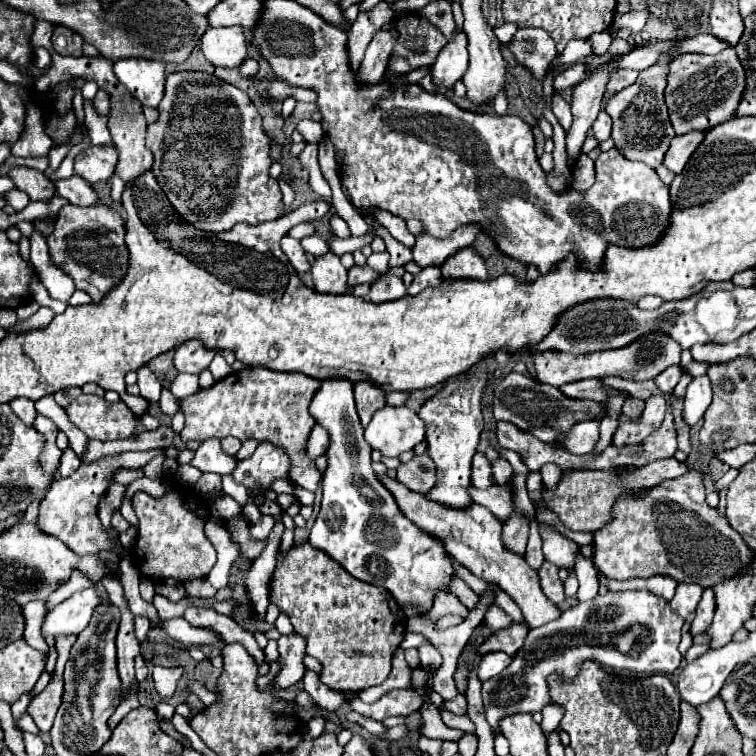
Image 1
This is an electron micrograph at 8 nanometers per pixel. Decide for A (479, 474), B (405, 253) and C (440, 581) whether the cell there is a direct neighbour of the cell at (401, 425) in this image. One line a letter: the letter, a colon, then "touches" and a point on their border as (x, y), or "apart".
A: apart
B: apart
C: touches (365, 439)

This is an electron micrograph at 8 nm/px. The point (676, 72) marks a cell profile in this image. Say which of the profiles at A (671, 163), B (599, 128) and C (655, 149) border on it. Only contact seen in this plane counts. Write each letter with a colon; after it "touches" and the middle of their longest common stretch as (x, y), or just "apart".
A: touches (690, 131)
B: apart
C: touches (665, 100)

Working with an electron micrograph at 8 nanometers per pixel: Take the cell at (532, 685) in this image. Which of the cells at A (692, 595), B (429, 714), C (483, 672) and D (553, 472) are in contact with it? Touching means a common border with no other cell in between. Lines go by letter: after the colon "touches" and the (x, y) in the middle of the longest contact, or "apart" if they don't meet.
A: touches (674, 611)
B: apart
C: touches (498, 673)
D: apart

